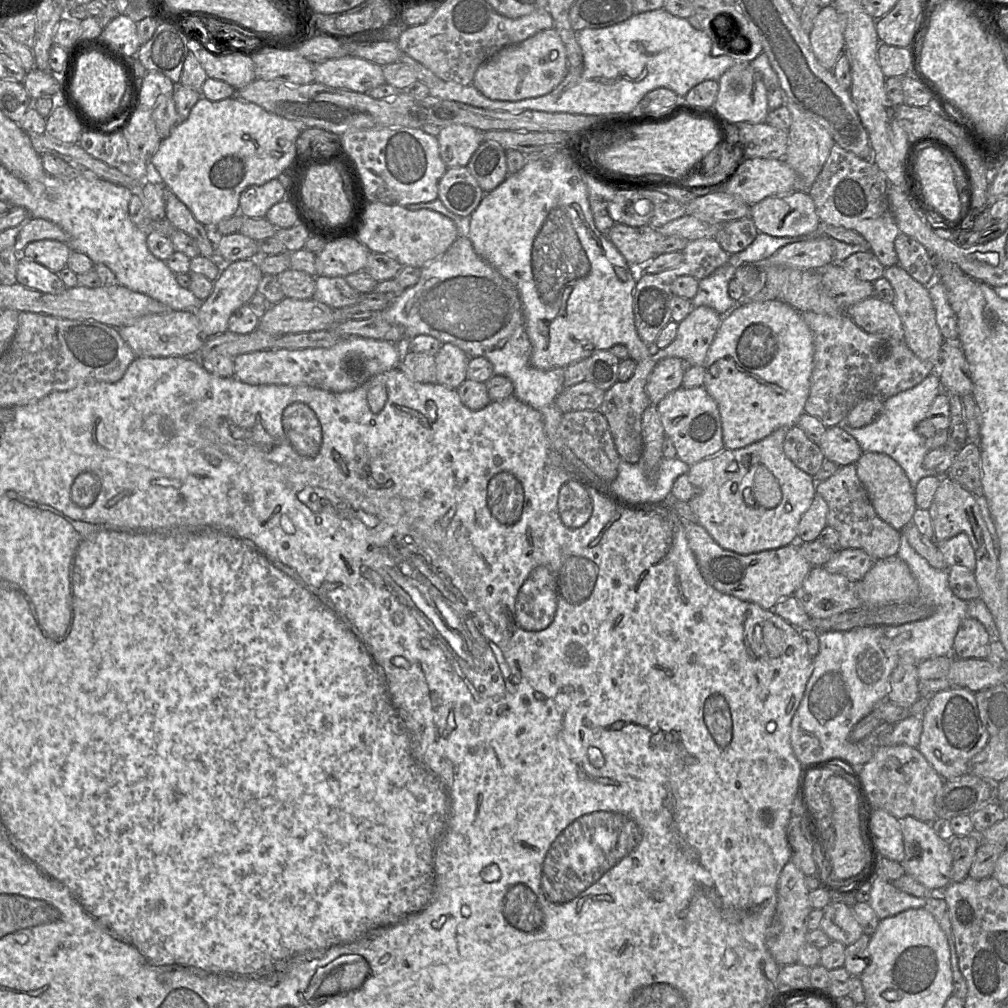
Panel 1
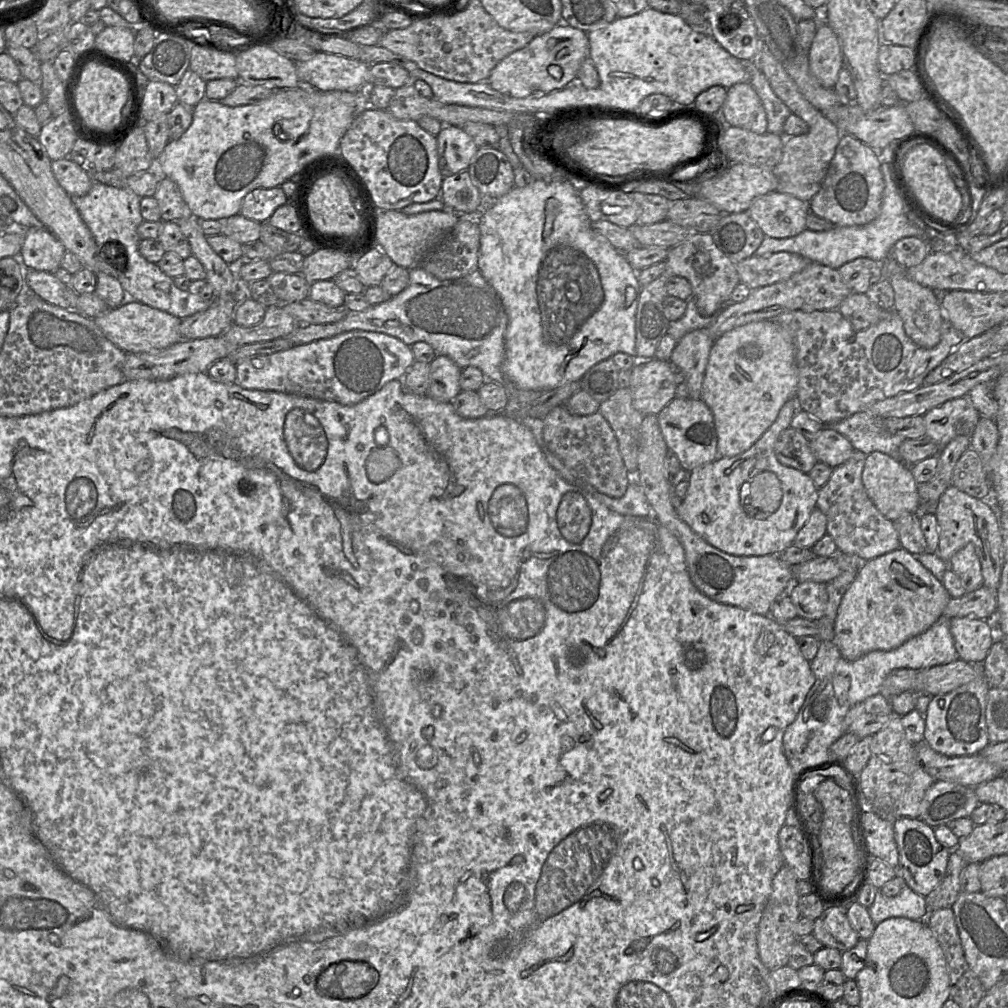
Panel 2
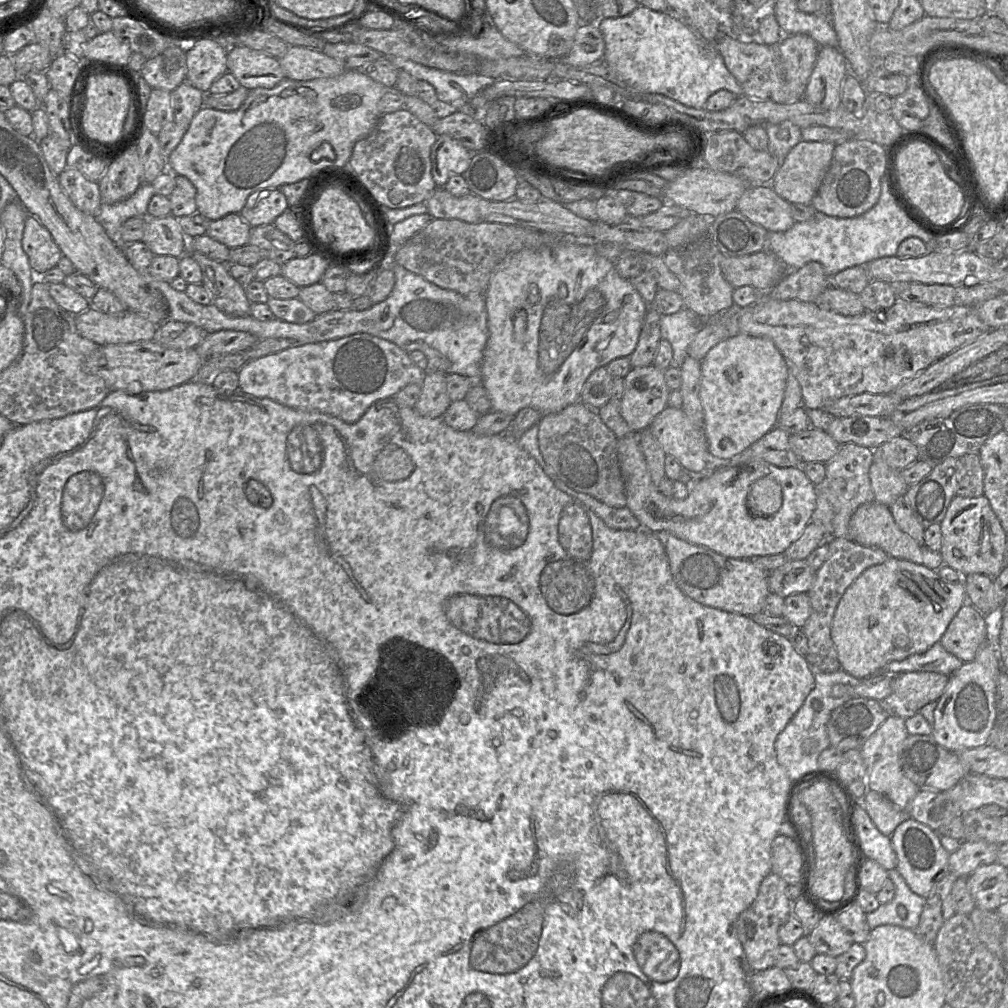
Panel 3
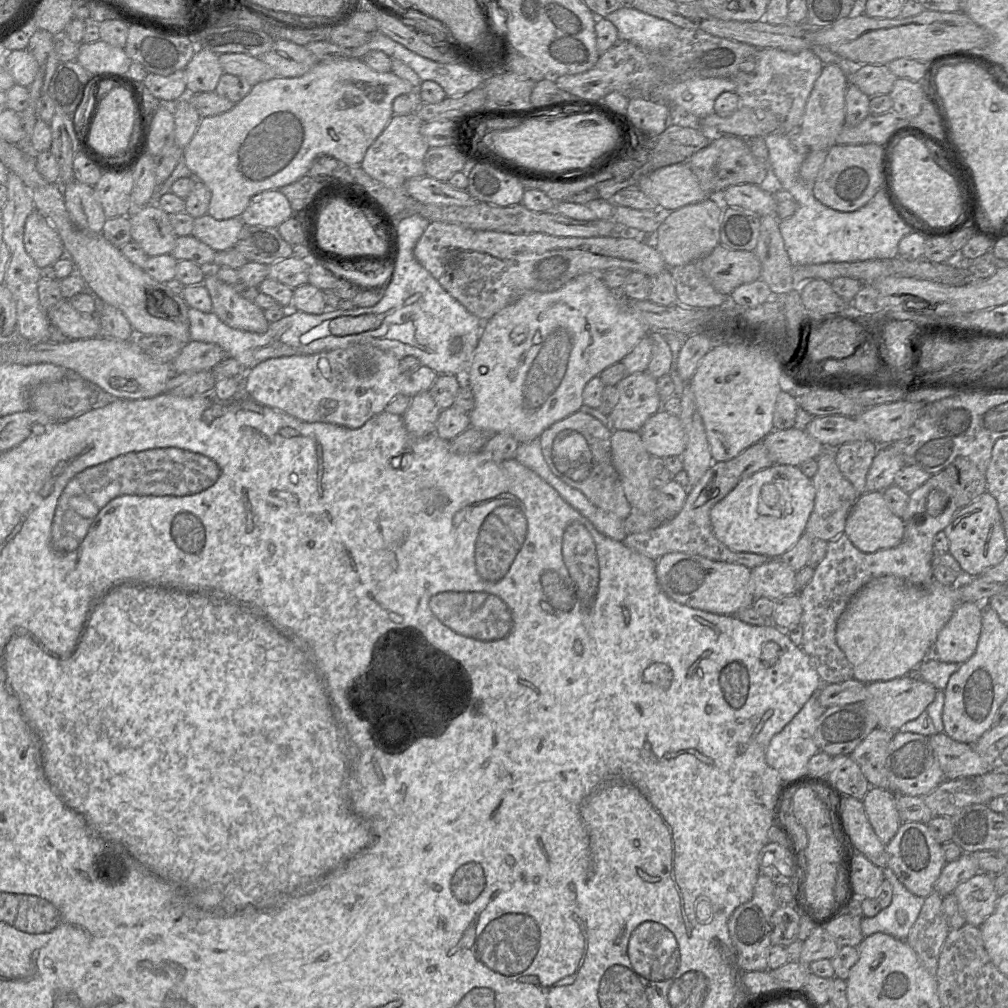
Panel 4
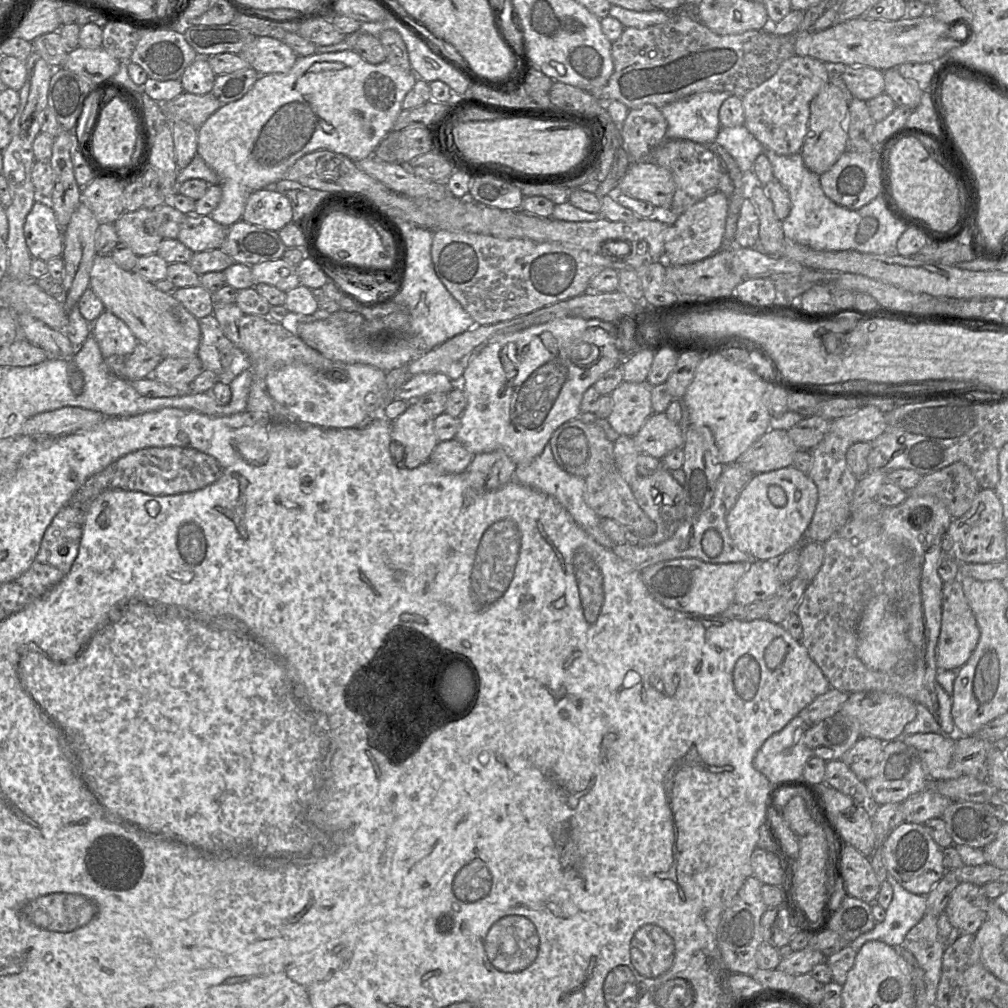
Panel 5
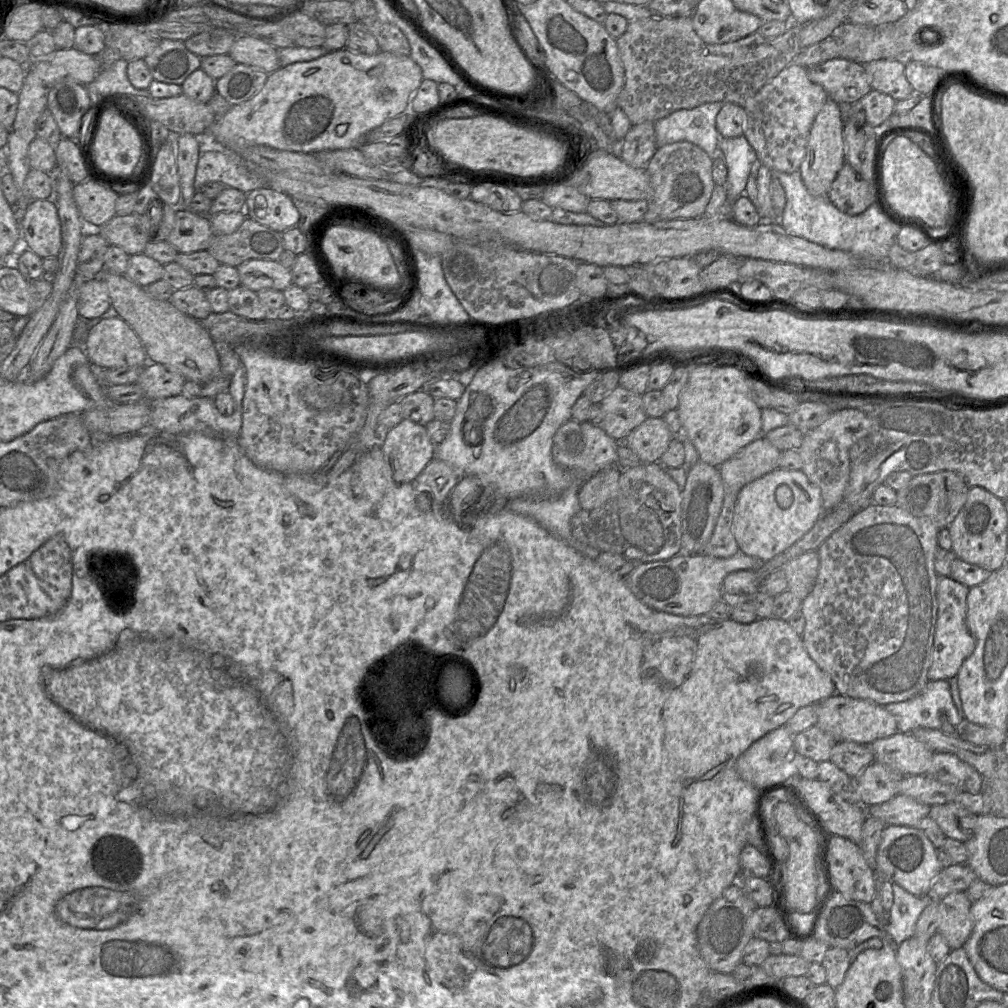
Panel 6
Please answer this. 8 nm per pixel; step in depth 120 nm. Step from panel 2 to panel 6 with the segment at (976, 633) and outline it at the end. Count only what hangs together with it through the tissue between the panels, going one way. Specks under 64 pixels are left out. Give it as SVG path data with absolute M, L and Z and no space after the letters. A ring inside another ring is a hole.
M939 576L937 580L937 621L934 635L932 664L929 681L949 680L957 676L963 662L973 653L975 639L966 625L967 595L969 587L951 577Z

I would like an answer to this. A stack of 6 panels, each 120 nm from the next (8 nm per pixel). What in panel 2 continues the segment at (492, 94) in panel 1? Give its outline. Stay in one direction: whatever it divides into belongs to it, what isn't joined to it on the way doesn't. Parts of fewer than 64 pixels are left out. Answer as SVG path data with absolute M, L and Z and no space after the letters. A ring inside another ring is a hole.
M561 17L561 22L559 24L557 24L555 27L553 27L550 31L537 35L525 47L523 47L523 48L509 54L505 58L503 58L493 68L493 70L491 71L488 79L487 79L487 82L494 90L496 90L502 94L509 95L511 97L515 97L515 98L526 98L528 96L531 96L535 92L550 93L552 91L558 91L558 90L564 88L572 79L574 79L577 76L578 70L579 70L582 62L584 60L586 60L587 57L589 57L589 42L588 42L587 33L582 30L573 28L565 22L562 22L562 17Z

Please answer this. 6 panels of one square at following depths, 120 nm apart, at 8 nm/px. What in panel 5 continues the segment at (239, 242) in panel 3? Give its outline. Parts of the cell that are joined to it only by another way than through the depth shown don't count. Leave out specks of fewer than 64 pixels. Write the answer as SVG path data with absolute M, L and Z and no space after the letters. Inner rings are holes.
M187 214L177 239L193 252L220 249L228 228L214 221L210 215Z

